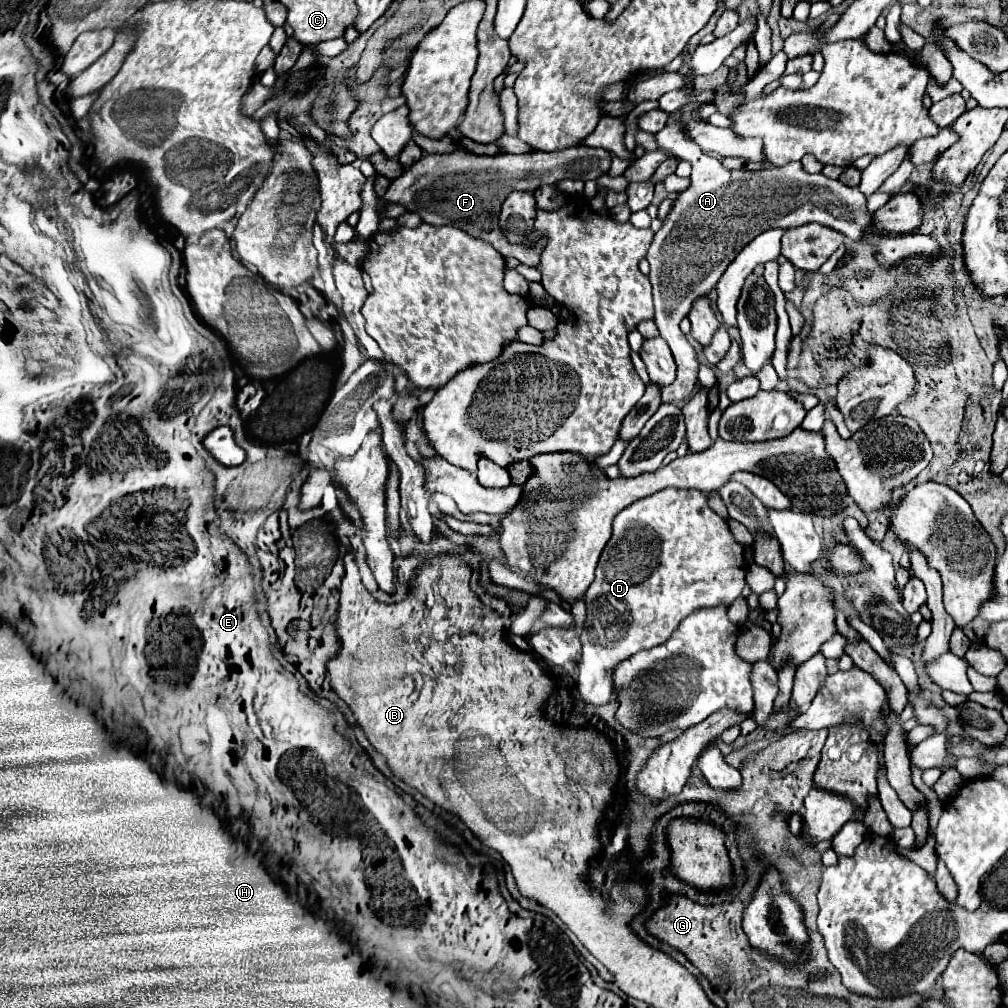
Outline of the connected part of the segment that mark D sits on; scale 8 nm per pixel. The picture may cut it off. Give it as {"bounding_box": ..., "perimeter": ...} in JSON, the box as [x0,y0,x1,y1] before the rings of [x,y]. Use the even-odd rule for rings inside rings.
{"bounding_box":[578,489,746,705],"perimeter":[[[664,489],[664,491],[658,491],[650,497],[644,497],[644,499],[638,499],[636,503],[628,505],[626,509],[622,509],[616,519],[614,519],[614,533],[610,537],[610,541],[606,543],[602,555],[600,555],[600,561],[598,561],[598,567],[596,567],[596,579],[592,581],[592,585],[588,587],[588,591],[584,593],[584,601],[586,601],[586,607],[588,607],[588,615],[586,615],[586,621],[584,621],[584,631],[582,631],[582,661],[578,663],[578,693],[582,697],[584,703],[590,703],[590,705],[604,705],[608,703],[610,695],[612,695],[612,689],[614,689],[614,683],[612,683],[612,673],[614,669],[618,667],[618,663],[622,663],[624,659],[628,659],[630,655],[642,651],[642,649],[652,649],[656,645],[662,645],[670,633],[678,627],[678,621],[682,621],[682,617],[686,617],[688,613],[692,613],[694,609],[698,607],[706,607],[706,605],[732,605],[732,601],[742,593],[742,587],[744,587],[744,575],[746,575],[746,563],[744,563],[744,547],[740,543],[734,541],[726,521],[716,515],[708,503],[706,503],[706,495],[702,491],[678,491],[678,489]]]}

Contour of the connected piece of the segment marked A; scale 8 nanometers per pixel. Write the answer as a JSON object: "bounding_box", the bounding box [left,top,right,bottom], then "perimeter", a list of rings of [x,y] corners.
{"bounding_box":[648,109,944,403],"perimeter":[[[684,109],[670,113],[668,125],[652,135],[656,145],[684,159],[692,165],[692,185],[678,195],[664,225],[654,233],[648,249],[650,283],[654,289],[654,323],[660,337],[668,343],[676,361],[676,379],[668,387],[662,387],[662,403],[682,401],[694,393],[698,383],[698,359],[694,347],[680,331],[682,317],[688,315],[692,301],[710,293],[718,279],[726,271],[728,263],[738,251],[750,243],[758,233],[774,227],[790,229],[806,223],[820,223],[844,233],[848,239],[860,243],[874,243],[874,257],[880,267],[896,267],[904,259],[920,257],[924,261],[938,259],[944,251],[930,235],[920,233],[874,233],[874,213],[866,209],[866,195],[858,187],[844,185],[838,179],[828,179],[822,173],[810,175],[802,169],[802,163],[790,163],[784,167],[766,167],[760,171],[730,171],[724,169],[716,157],[706,155],[700,145],[684,129]]]}

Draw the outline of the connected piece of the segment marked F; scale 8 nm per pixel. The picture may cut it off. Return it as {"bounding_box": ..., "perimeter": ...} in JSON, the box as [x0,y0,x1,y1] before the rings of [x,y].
{"bounding_box":[384,145,612,267],"perimeter":[[[574,145],[562,151],[536,151],[536,153],[498,153],[498,155],[474,155],[466,151],[452,151],[446,155],[424,155],[412,167],[408,167],[398,179],[392,181],[384,199],[390,203],[400,203],[408,211],[418,213],[424,223],[430,225],[450,225],[458,227],[470,237],[490,243],[504,257],[516,257],[520,263],[534,267],[538,265],[538,251],[526,249],[524,245],[512,245],[506,241],[498,227],[498,213],[502,201],[510,191],[534,191],[542,185],[554,185],[560,179],[598,179],[610,171],[612,153],[606,149]]]}

